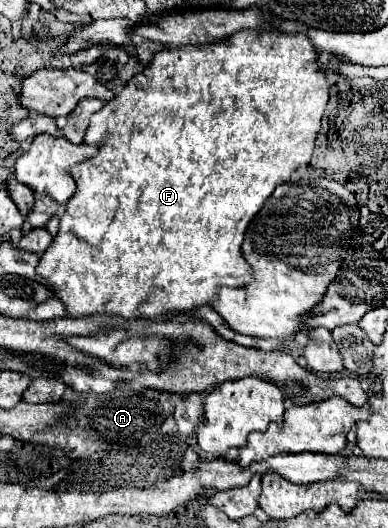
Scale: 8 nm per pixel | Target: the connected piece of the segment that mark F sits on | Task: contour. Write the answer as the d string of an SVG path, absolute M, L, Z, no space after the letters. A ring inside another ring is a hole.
M257 28L257 30L241 30L223 42L209 44L203 48L181 46L157 52L141 74L133 76L133 80L129 80L129 84L125 84L125 88L113 100L105 102L105 106L91 116L85 140L93 140L93 144L99 146L99 152L93 158L73 166L71 174L77 182L77 192L65 204L59 232L39 260L37 272L39 276L49 280L51 292L59 296L59 300L65 304L67 316L81 318L93 314L109 314L121 316L125 320L129 318L157 320L179 312L187 314L199 306L213 304L213 300L217 300L217 292L223 286L245 288L245 284L253 280L253 268L245 264L241 252L249 220L253 220L253 216L261 210L265 200L273 194L275 186L287 182L289 176L301 164L309 164L313 154L313 142L317 138L327 100L329 100L329 84L327 78L319 72L317 52L305 34L281 34L275 30Z

